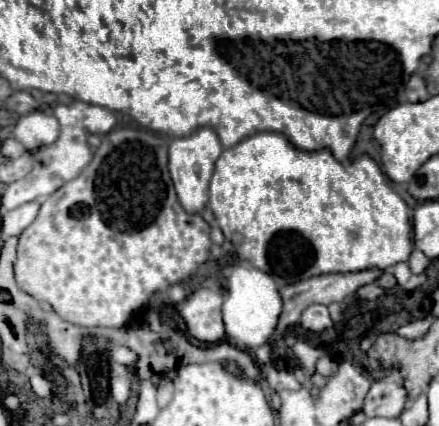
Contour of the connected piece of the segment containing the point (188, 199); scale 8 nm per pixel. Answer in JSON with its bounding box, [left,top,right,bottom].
[168,127,222,215]

